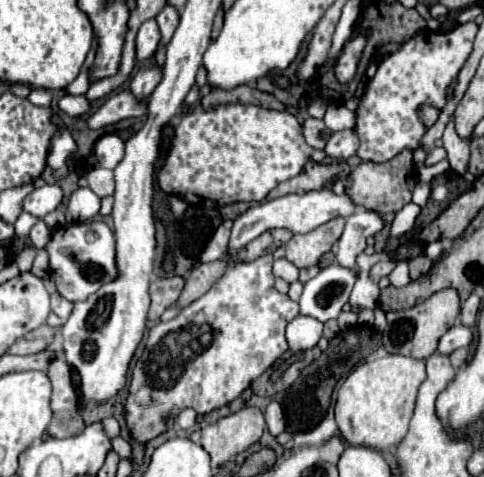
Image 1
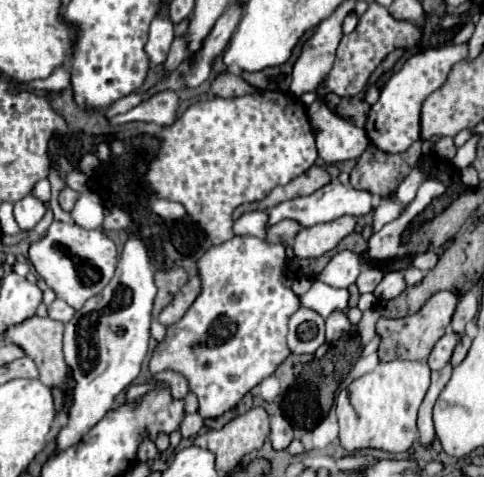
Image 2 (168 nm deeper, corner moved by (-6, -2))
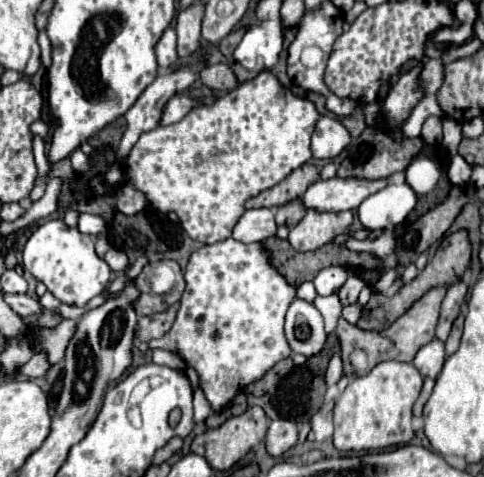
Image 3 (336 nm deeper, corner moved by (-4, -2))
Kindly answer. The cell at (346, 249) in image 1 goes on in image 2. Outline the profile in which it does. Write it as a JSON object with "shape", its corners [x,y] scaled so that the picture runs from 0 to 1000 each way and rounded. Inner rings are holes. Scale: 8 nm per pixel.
{"shape":[[[702,526],[682,543],[682,551],[669,560],[657,585],[678,593],[682,602],[719,606],[740,577],[744,577],[744,535],[727,526]]]}

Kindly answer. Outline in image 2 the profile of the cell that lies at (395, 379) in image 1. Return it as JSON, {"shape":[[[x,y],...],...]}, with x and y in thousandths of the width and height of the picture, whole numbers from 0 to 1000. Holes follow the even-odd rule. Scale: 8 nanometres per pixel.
{"shape":[[[802,757],[785,761],[769,782],[748,786],[744,795],[727,799],[719,811],[711,811],[698,832],[694,832],[694,870],[698,870],[698,891],[702,891],[702,933],[715,945],[736,945],[736,941],[789,941],[802,950],[835,950],[847,941],[855,920],[864,916],[860,899],[860,870],[864,853],[888,811],[888,769],[872,757]]]}

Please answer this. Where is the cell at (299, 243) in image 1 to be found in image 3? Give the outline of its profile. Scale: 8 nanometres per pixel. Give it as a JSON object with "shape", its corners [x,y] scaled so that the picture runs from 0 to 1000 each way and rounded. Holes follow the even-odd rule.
{"shape":[[[636,442],[628,459],[599,480],[595,509],[612,526],[649,526],[661,522],[665,514],[682,509],[694,493],[719,484],[727,472],[731,451],[723,442],[707,447],[657,447],[657,442]]]}

